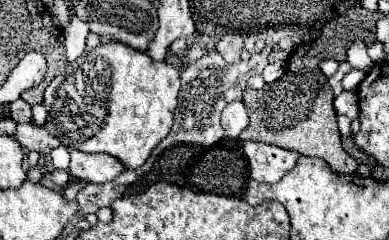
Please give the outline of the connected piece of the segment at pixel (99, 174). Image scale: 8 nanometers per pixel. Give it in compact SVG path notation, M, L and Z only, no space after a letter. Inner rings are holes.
M71 149L71 165L67 169L69 173L69 181L65 183L63 189L67 189L71 183L79 185L79 183L107 183L113 181L125 167L121 163L117 163L117 159L113 159L111 155L105 153L81 153Z

